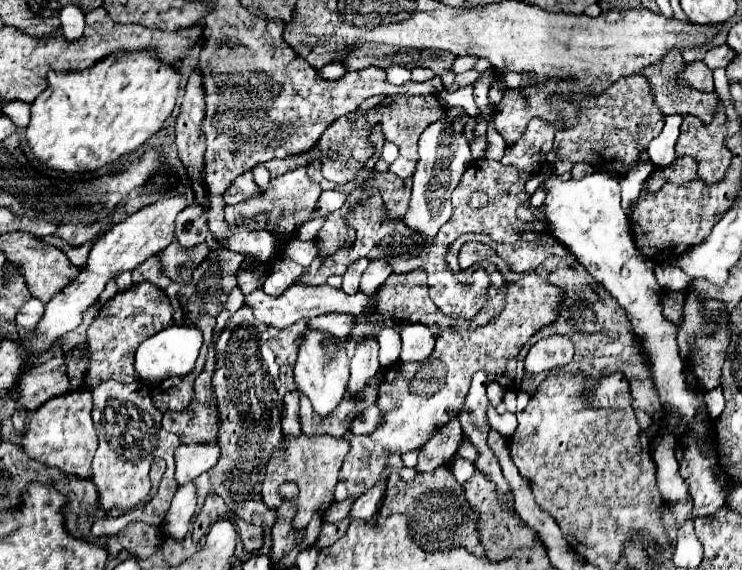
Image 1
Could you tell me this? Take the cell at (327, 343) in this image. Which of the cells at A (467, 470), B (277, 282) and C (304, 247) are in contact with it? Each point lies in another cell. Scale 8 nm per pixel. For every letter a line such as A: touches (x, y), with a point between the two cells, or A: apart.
A: apart
B: apart
C: apart

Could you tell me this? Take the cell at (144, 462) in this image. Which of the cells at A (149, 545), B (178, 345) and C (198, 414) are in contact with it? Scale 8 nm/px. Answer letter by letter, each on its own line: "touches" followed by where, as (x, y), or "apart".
A: touches (149, 524)
B: touches (146, 383)
C: touches (178, 437)

